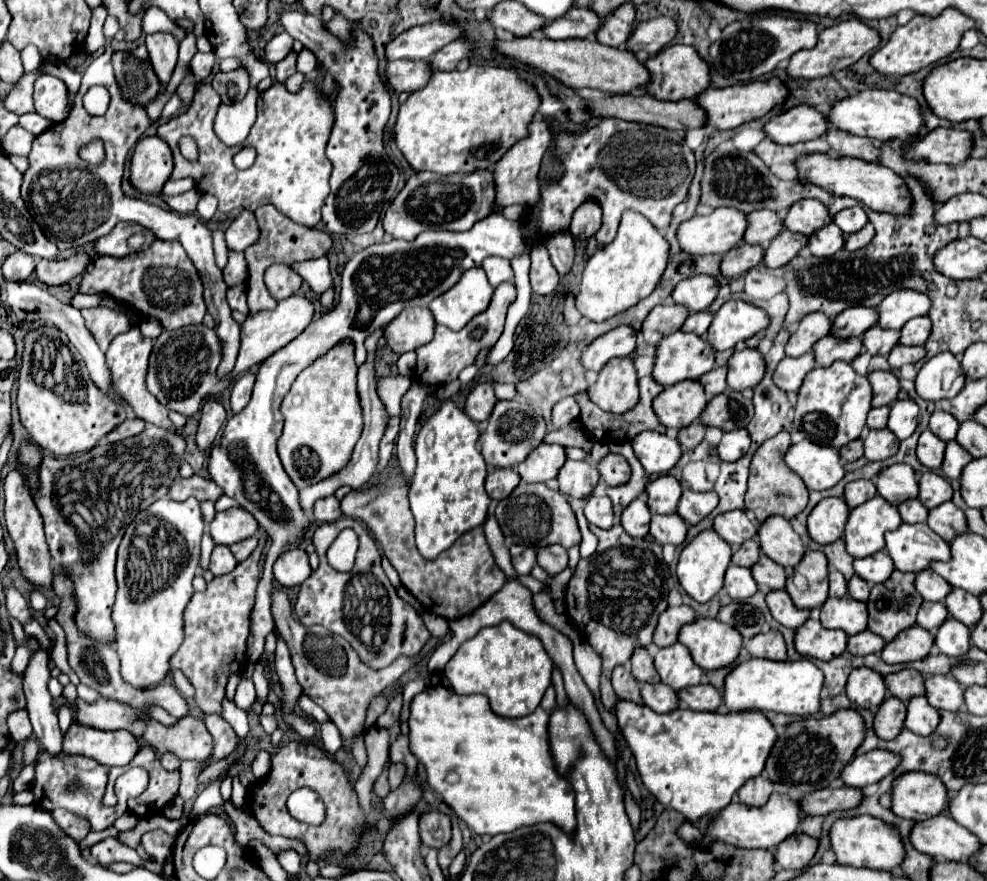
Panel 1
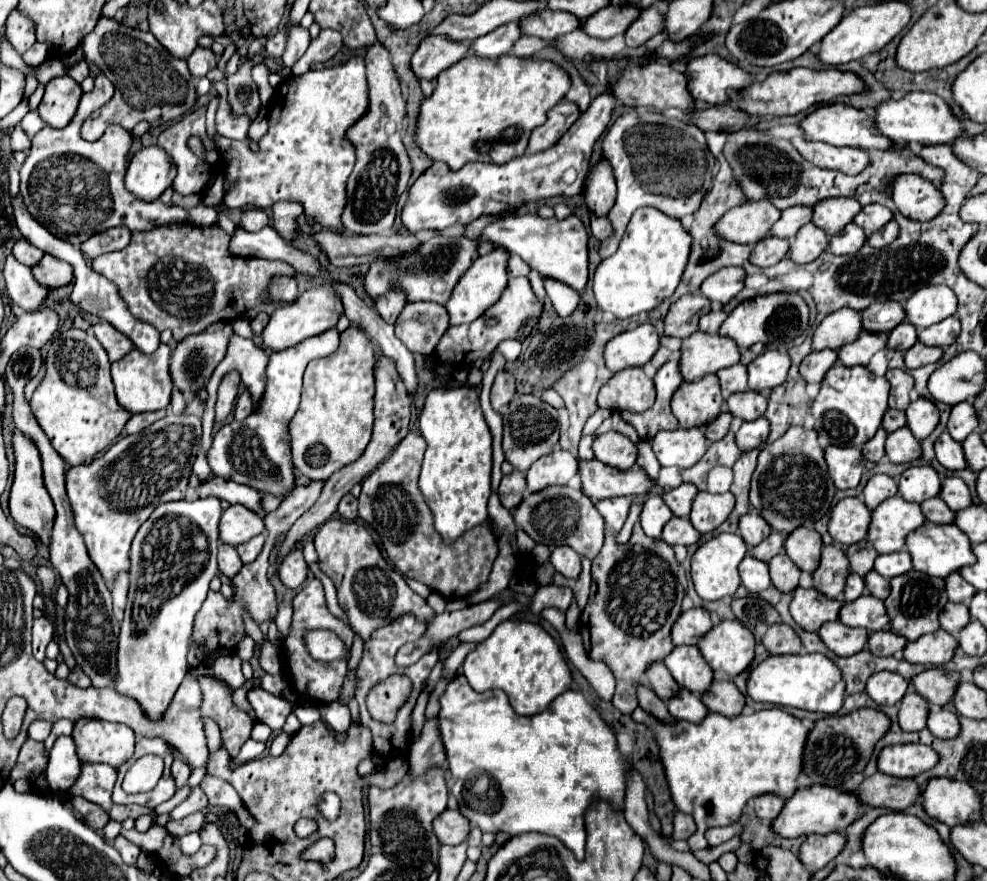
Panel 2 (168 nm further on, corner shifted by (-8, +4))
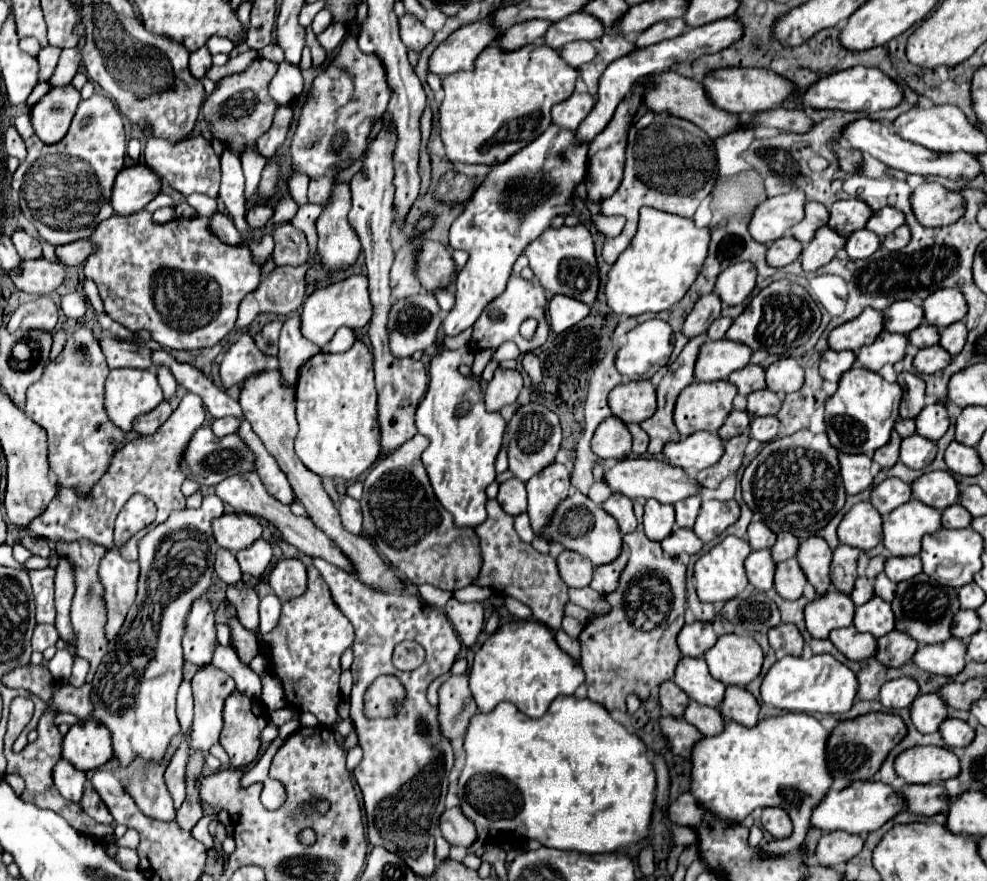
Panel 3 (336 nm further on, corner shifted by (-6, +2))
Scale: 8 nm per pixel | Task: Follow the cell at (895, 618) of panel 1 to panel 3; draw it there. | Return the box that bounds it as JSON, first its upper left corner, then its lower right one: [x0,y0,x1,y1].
[892,573,960,645]

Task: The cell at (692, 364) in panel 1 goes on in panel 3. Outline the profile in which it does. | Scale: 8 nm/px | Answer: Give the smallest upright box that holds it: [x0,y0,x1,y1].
[696,339,752,381]

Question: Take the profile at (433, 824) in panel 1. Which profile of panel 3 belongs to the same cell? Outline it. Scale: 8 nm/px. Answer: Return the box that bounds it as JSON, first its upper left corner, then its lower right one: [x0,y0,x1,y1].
[440,807,478,847]

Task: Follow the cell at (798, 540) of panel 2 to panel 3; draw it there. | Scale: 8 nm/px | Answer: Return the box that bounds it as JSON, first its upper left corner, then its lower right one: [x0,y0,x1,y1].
[796,535,832,595]

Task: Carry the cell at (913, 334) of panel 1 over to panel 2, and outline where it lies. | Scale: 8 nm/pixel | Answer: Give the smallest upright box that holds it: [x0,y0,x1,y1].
[918,315,960,347]

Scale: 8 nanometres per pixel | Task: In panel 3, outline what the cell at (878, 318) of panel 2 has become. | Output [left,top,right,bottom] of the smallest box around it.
[884,301,924,335]

